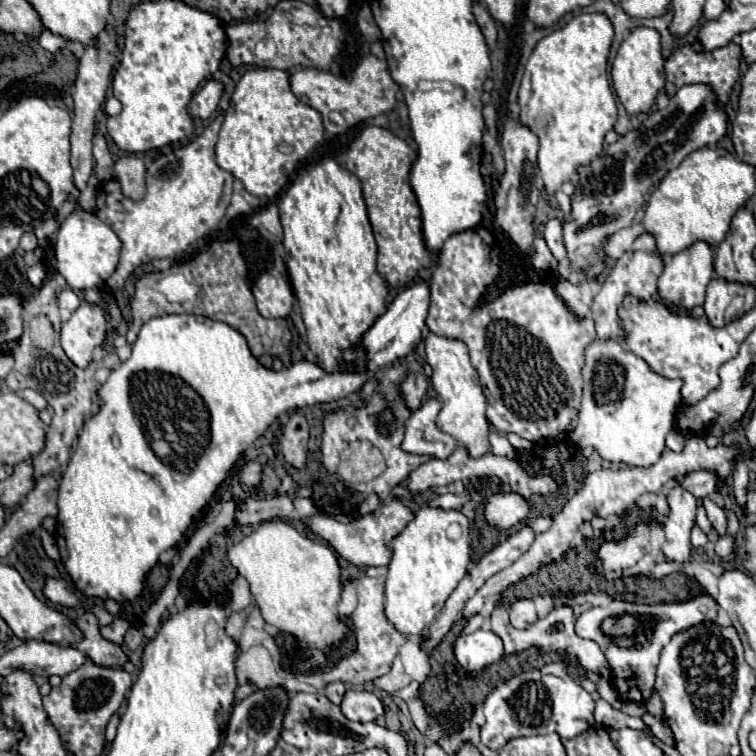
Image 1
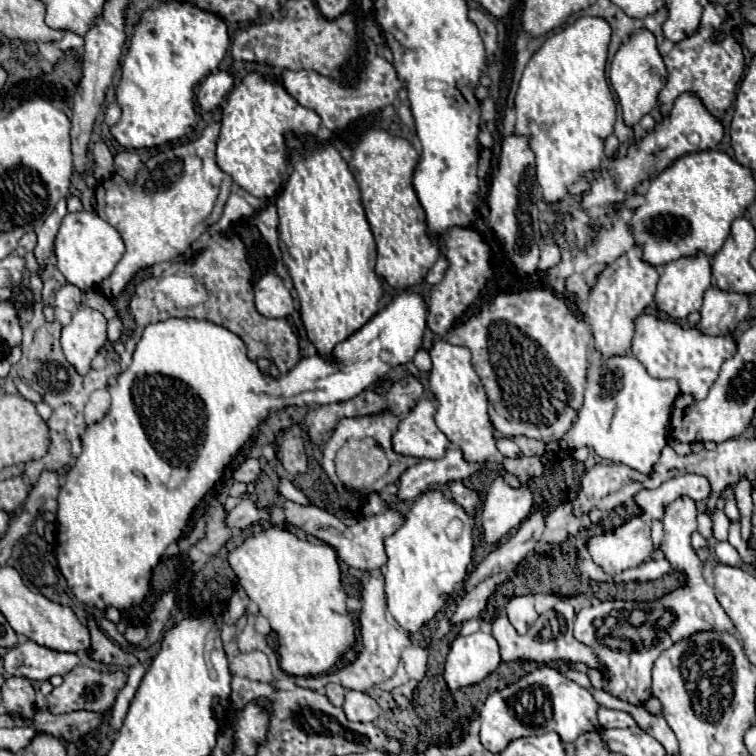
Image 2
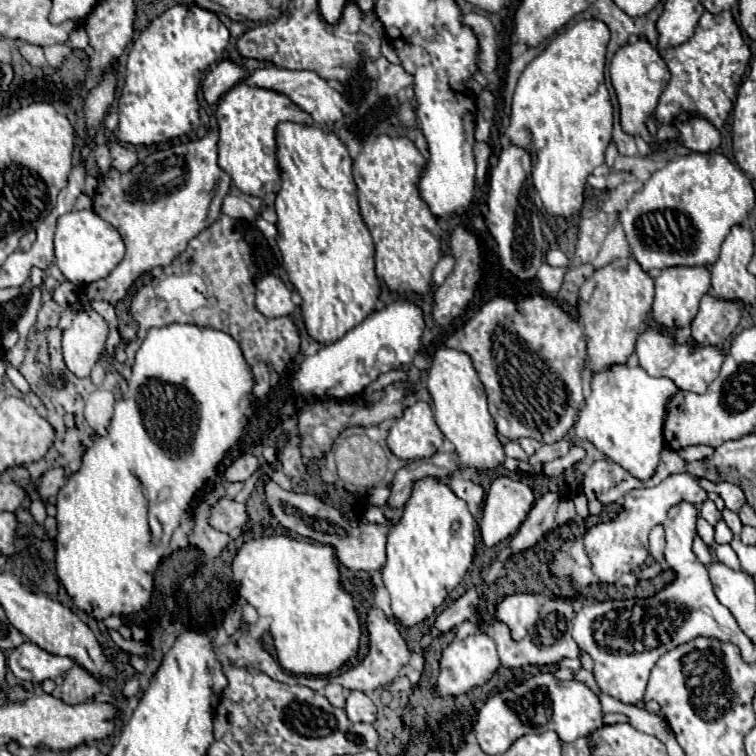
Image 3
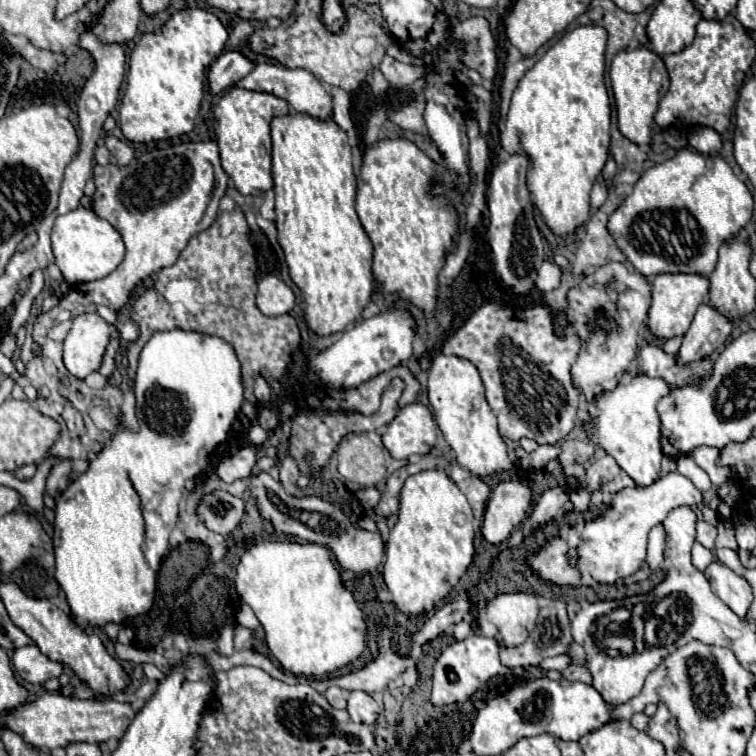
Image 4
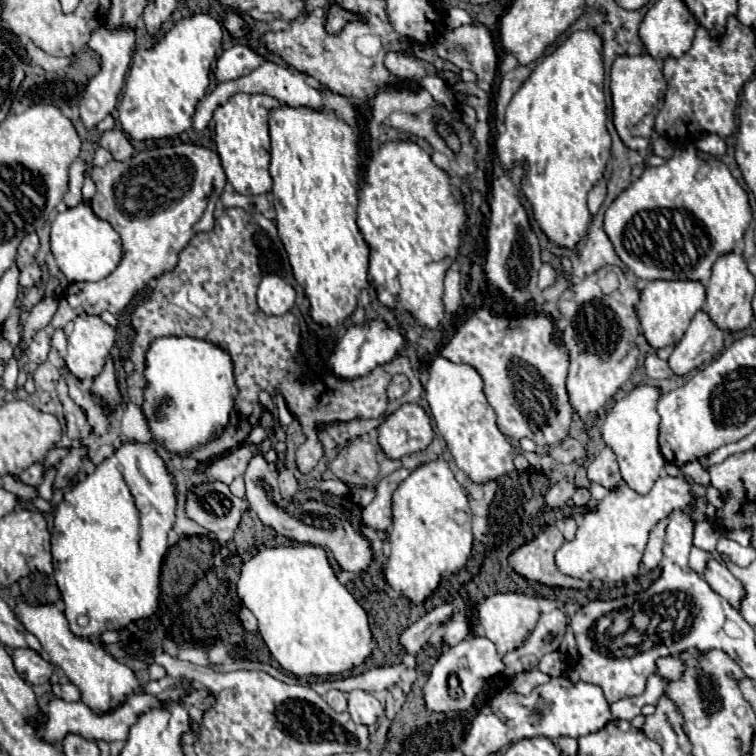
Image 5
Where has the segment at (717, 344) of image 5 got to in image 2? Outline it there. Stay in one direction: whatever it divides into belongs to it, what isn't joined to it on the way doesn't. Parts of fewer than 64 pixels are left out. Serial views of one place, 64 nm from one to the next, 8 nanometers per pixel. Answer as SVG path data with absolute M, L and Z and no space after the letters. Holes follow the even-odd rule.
M708 288L696 328L706 336L724 336L734 332L748 314L748 296Z

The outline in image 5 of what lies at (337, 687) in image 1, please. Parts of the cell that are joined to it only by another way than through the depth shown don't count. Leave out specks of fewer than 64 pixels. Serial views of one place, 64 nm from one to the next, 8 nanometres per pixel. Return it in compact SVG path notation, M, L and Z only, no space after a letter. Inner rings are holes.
M330 690L324 698L326 698L326 702L328 702L328 706L330 706L332 710L336 710L336 712L344 712L344 710L346 710L346 694L344 694L344 692L340 692L340 690Z

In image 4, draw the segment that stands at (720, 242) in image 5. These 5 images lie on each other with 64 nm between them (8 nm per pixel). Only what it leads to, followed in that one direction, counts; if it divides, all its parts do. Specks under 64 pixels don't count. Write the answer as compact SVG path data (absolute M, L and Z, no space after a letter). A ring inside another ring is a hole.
M684 146L674 158L644 172L626 200L614 210L614 214L610 214L606 228L628 262L646 278L656 274L700 274L708 278L716 266L718 248L738 236L738 232L750 222L752 210L754 200L750 190L720 156L706 156Z

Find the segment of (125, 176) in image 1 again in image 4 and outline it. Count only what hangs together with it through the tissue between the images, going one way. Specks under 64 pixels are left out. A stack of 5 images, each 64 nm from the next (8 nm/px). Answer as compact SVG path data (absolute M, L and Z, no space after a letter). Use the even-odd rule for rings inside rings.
M106 136L106 148L110 150L112 154L112 162L114 164L128 164L132 158L134 158L134 150L122 140L122 138L116 138L116 136Z

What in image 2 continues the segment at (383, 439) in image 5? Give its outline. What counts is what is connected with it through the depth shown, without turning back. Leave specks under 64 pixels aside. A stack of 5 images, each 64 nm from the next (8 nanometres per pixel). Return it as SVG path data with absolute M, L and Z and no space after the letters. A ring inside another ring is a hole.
M418 400L406 418L400 420L392 446L394 452L412 458L440 458L446 452L448 438L434 424L434 404L430 400Z

